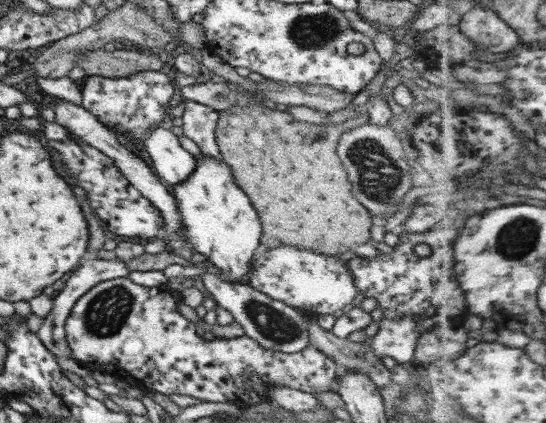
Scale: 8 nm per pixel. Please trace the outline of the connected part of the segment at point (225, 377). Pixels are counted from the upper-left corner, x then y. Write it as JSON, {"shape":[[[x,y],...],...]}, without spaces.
{"shape":[[[126,277],[97,283],[83,297],[77,299],[65,321],[64,328],[71,357],[82,362],[90,371],[108,373],[115,379],[121,377],[146,392],[158,391],[168,396],[173,393],[185,394],[207,402],[255,405],[269,398],[269,386],[285,386],[313,394],[331,390],[331,382],[335,379],[338,368],[335,361],[321,350],[308,345],[297,353],[281,353],[265,349],[255,339],[245,335],[205,340],[197,335],[197,325],[179,313],[179,301],[179,294],[166,285],[144,287]]]}

